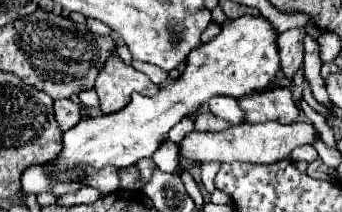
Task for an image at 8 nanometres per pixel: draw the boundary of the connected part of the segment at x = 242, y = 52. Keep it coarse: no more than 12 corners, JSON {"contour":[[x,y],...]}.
{"contour":[[262,16],[226,20],[156,96],[80,120],[22,194],[128,168],[210,96],[260,90],[280,72]]}

